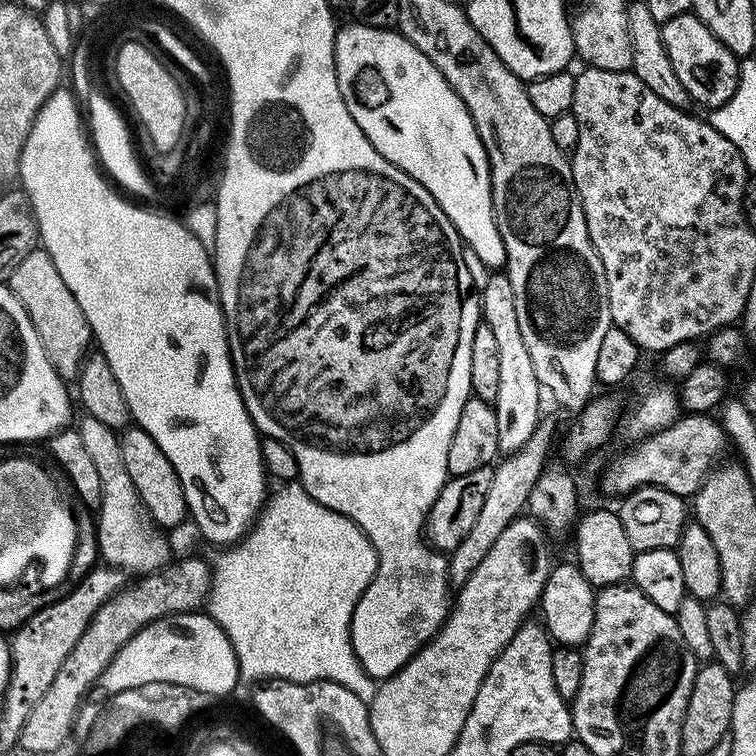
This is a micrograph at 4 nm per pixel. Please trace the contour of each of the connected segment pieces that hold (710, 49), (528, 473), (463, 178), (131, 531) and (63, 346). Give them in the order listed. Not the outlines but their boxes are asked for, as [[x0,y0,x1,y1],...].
[[660,11,740,110],[448,418,556,586],[334,22,506,270],[78,415,172,576],[6,246,94,381]]

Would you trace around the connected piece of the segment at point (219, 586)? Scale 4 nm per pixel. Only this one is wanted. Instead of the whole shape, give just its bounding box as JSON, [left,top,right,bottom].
[206,482,378,702]

